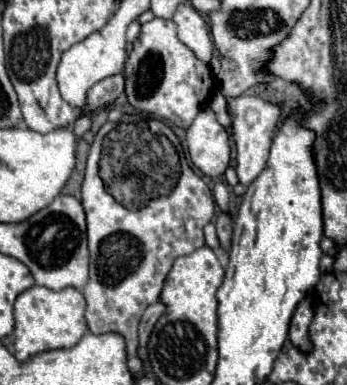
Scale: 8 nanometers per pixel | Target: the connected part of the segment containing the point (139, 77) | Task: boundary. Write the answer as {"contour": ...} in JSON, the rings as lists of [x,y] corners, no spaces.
{"contour":[[[153,18],[151,22],[141,24],[141,34],[135,40],[125,64],[125,94],[133,108],[167,118],[175,126],[187,128],[215,86],[217,80],[213,78],[209,66],[197,60],[193,52],[179,42],[173,20]]]}

